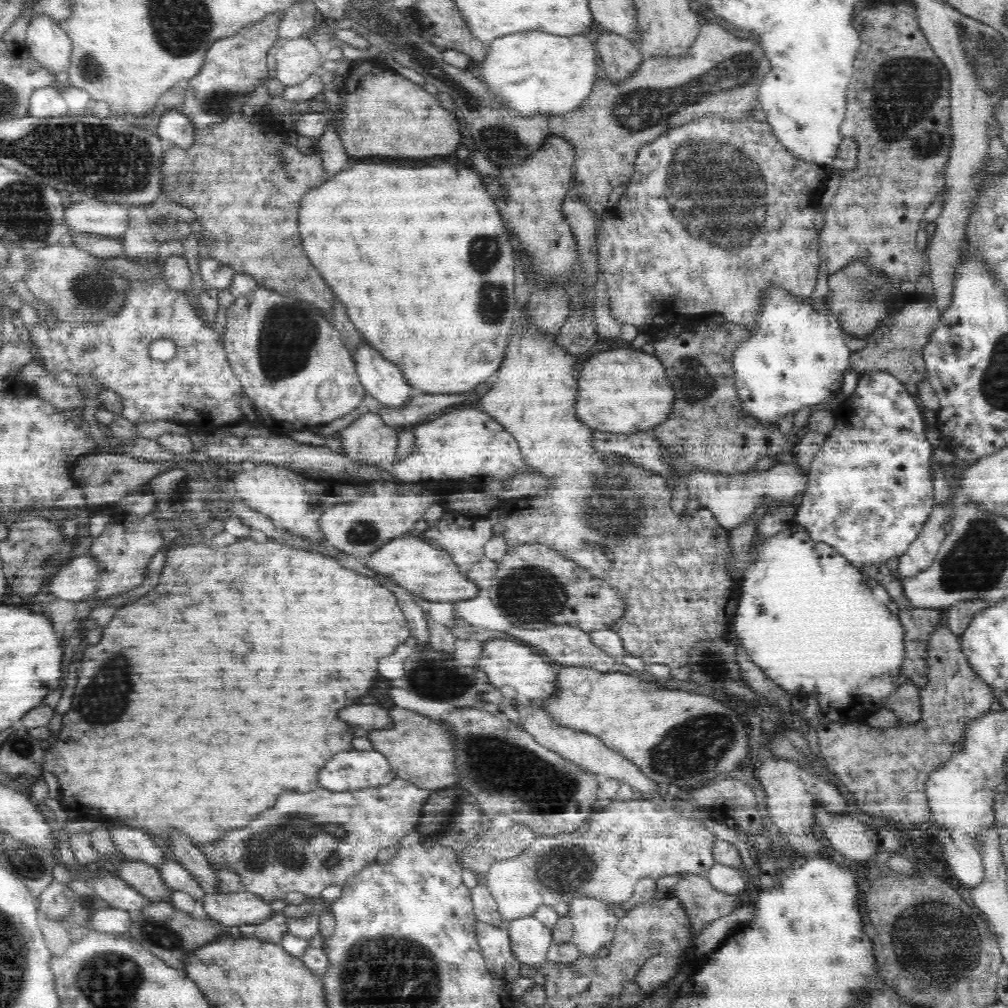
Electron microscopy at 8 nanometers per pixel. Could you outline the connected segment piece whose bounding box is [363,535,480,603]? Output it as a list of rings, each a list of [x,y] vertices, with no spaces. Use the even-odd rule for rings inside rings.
[[[404,535],[378,547],[373,555],[364,558],[365,565],[378,574],[389,576],[398,586],[406,588],[416,599],[432,602],[456,603],[475,598],[479,588],[458,572],[458,565],[446,550],[432,548],[428,541]]]

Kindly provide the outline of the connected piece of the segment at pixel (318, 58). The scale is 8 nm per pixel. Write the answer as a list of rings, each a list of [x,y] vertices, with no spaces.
[[[305,35],[292,40],[277,39],[271,51],[276,58],[272,76],[287,87],[301,83],[310,73],[321,72],[324,58],[314,43]]]

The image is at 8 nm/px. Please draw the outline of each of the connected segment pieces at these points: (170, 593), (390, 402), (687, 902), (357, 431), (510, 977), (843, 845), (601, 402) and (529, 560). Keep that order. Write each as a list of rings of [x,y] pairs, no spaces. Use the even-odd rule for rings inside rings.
[[[248,538],[248,540],[240,540],[240,542],[236,542],[236,544],[230,544],[230,546],[216,546],[216,544],[202,546],[202,544],[198,544],[198,546],[180,546],[180,548],[174,548],[174,550],[172,550],[172,546],[174,546],[174,544],[171,544],[171,547],[166,551],[166,560],[164,561],[163,569],[160,573],[160,584],[158,584],[152,592],[148,592],[146,596],[142,596],[138,601],[120,607],[108,624],[103,627],[100,641],[95,645],[85,645],[85,647],[83,647],[83,651],[79,656],[79,658],[82,658],[82,664],[80,664],[78,684],[76,688],[74,688],[72,708],[62,714],[62,725],[58,739],[55,743],[50,744],[49,749],[44,751],[45,753],[42,757],[41,765],[46,772],[50,772],[52,776],[58,778],[59,792],[61,794],[59,803],[64,804],[62,808],[70,810],[70,812],[78,812],[79,818],[82,818],[82,816],[90,816],[90,818],[102,818],[102,816],[122,818],[122,820],[126,820],[124,824],[128,824],[130,828],[144,830],[144,832],[149,835],[160,835],[162,839],[164,839],[164,836],[168,836],[168,834],[172,834],[174,830],[178,830],[178,832],[190,836],[194,842],[215,842],[218,841],[220,836],[224,836],[226,832],[230,832],[230,830],[234,830],[234,828],[244,828],[244,826],[248,826],[254,816],[258,816],[260,812],[272,808],[274,802],[278,800],[278,794],[282,794],[282,790],[310,791],[319,788],[318,770],[320,770],[326,762],[330,762],[330,758],[332,758],[334,754],[353,750],[353,747],[350,746],[350,742],[352,742],[352,730],[348,728],[348,724],[344,724],[342,720],[336,718],[338,710],[342,710],[344,706],[354,704],[356,698],[364,696],[364,694],[370,690],[370,686],[374,684],[374,678],[376,678],[376,664],[378,664],[378,658],[390,656],[400,644],[404,644],[406,638],[410,636],[410,634],[408,634],[410,630],[408,630],[408,624],[406,624],[406,620],[404,620],[404,614],[402,614],[402,610],[400,610],[400,606],[398,606],[396,596],[394,596],[388,588],[384,588],[382,584],[378,584],[374,578],[360,576],[360,574],[356,574],[356,572],[344,570],[344,568],[342,568],[336,560],[332,560],[332,558],[326,558],[326,556],[320,556],[320,554],[312,554],[312,552],[304,552],[304,550],[296,550],[296,548],[288,548],[288,546],[284,546],[284,543],[266,542],[266,544],[258,544],[258,542],[250,540],[250,538]],[[234,682],[238,682],[244,690],[242,690],[242,692],[236,692],[236,690],[234,690],[234,692],[230,692],[230,696],[228,696],[222,688],[224,688],[224,684],[234,684]],[[236,732],[262,732],[262,734],[266,732],[266,734],[264,734],[266,740],[260,742],[260,740],[262,740],[260,734],[258,734],[258,736],[240,736],[240,740],[238,740],[238,744],[236,744]],[[214,744],[218,744],[218,746],[216,746],[216,748],[218,748],[218,762],[212,762],[212,758],[216,756]]]
[[[362,340],[355,348],[353,360],[366,394],[388,408],[402,408],[412,396],[412,387],[402,378],[398,366],[384,360]]]
[[[696,873],[681,875],[680,882],[673,885],[669,894],[678,897],[686,909],[693,938],[715,920],[732,914],[741,904],[737,894],[716,890],[703,874]]]
[[[376,411],[364,412],[339,433],[340,451],[350,461],[377,466],[396,461],[396,430]]]
[[[477,921],[475,935],[483,961],[493,978],[511,982],[520,978],[521,963],[514,957],[507,927]]]
[[[818,811],[815,816],[816,834],[824,842],[826,850],[834,850],[843,860],[870,862],[877,854],[876,845],[870,839],[870,831],[864,824],[848,814],[830,814]]]
[[[616,348],[591,355],[582,366],[580,378],[576,411],[592,431],[628,434],[653,429],[670,417],[676,402],[664,363],[641,349]]]
[[[520,543],[508,549],[488,588],[487,594],[492,603],[507,617],[512,626],[528,630],[540,630],[552,625],[572,625],[584,631],[610,629],[629,609],[629,602],[620,591],[614,589],[606,579],[590,576],[588,570],[582,570],[572,560],[560,556],[560,552],[552,550],[542,543]]]

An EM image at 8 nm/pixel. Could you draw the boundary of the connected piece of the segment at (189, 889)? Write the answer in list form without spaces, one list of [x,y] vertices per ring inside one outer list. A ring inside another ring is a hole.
[[[167,860],[159,864],[158,872],[166,888],[182,891],[201,900],[206,892],[198,885],[198,881],[178,862]]]

